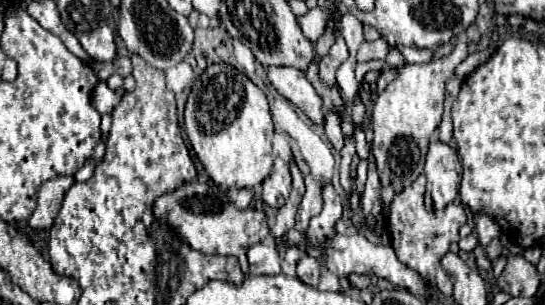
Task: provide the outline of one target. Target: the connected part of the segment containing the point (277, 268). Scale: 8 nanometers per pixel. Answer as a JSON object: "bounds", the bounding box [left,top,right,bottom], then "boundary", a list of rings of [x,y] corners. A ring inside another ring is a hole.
{"bounds":[247,241,281,275],"boundary":[[[261,241],[251,251],[247,251],[251,275],[277,275],[281,273],[281,259],[277,245],[271,241]]]}

